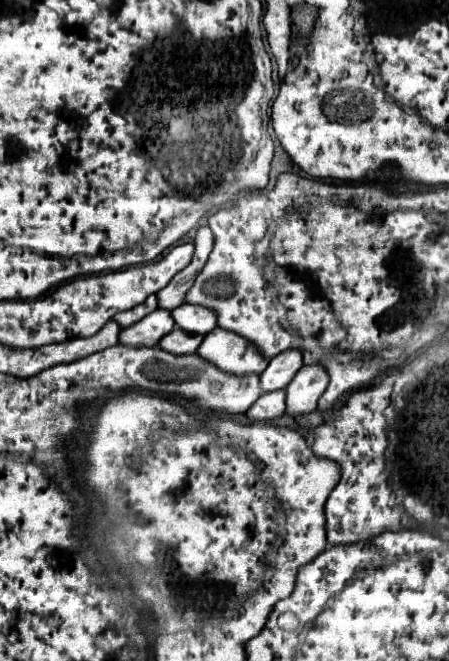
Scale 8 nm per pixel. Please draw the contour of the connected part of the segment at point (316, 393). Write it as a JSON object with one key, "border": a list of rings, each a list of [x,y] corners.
{"border":[[[320,364],[304,366],[286,388],[286,414],[306,416],[316,410],[318,398],[328,386],[328,374]]]}

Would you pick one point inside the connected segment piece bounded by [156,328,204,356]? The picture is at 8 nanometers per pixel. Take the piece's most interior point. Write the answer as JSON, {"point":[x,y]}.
{"point":[176,342]}

